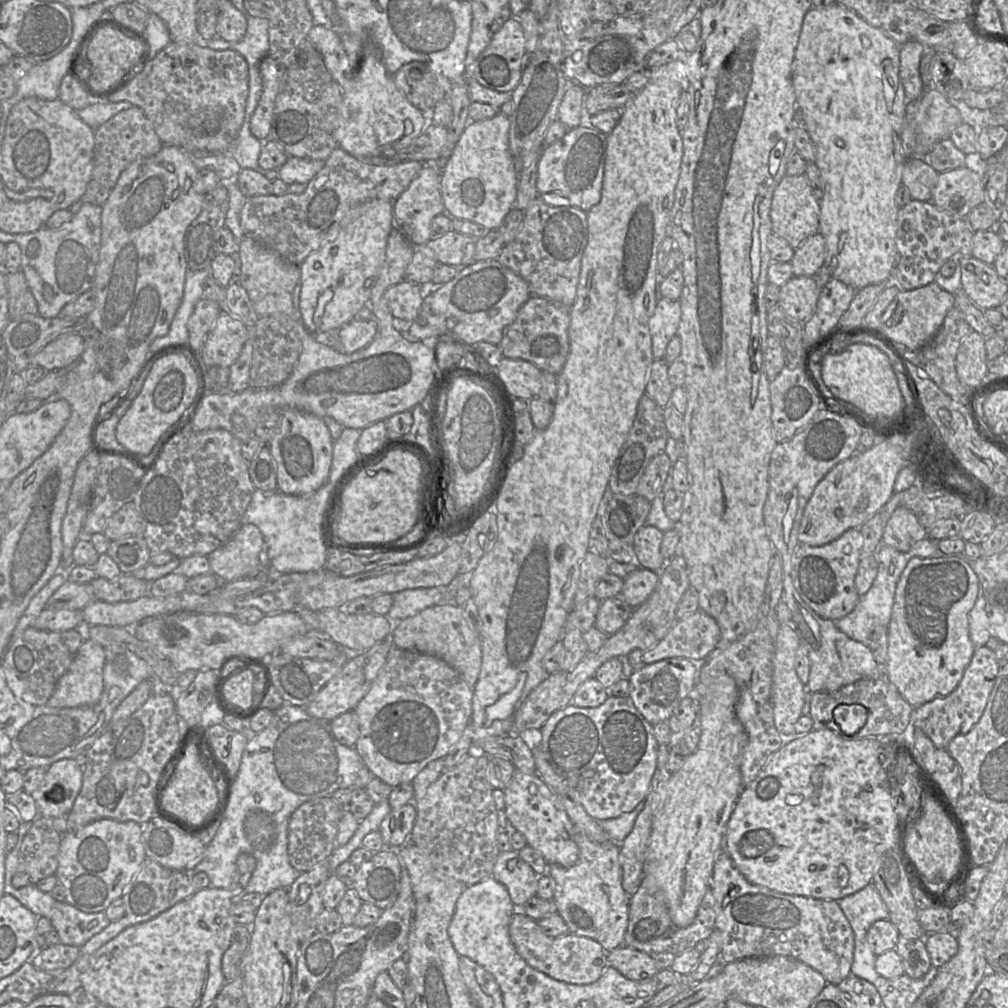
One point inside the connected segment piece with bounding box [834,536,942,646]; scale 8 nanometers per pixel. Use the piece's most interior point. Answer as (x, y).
(874, 609)

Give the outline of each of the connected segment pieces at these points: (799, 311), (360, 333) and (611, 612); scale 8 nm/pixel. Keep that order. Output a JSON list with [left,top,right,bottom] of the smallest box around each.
[[778,276,821,322],[337,318,377,354],[594,596,634,636]]

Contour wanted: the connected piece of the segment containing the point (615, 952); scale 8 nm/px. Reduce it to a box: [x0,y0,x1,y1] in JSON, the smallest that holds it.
[606,945,658,982]

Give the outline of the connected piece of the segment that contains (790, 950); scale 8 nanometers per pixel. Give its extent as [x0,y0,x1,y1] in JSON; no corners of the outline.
[710,849,854,985]

